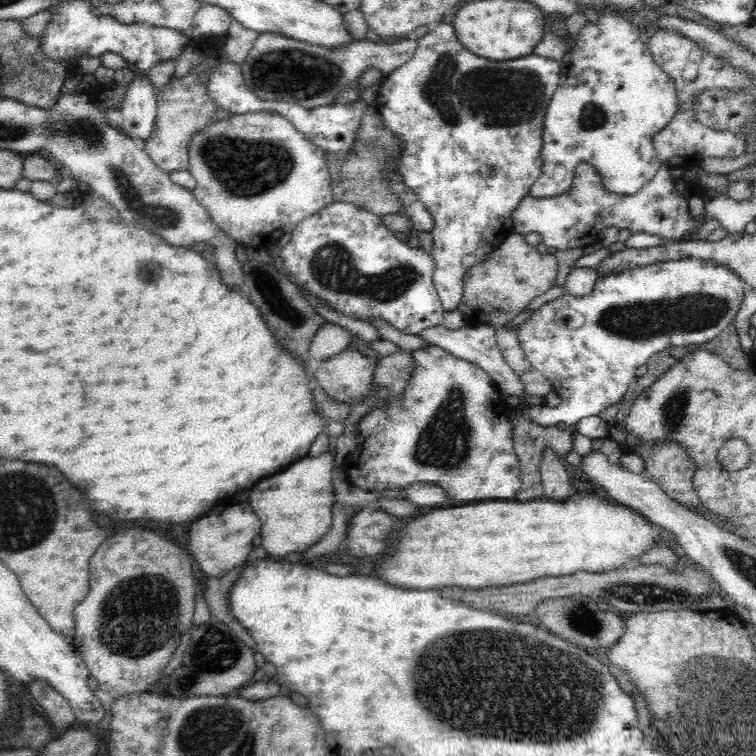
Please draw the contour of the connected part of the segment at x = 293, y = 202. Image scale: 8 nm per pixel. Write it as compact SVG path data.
M269 111L234 115L230 120L197 132L189 144L188 170L196 181L193 195L206 209L212 223L238 244L248 246L252 252L260 250L260 246L266 243L278 242L286 232L292 232L301 220L335 201L325 152L304 137L282 114Z

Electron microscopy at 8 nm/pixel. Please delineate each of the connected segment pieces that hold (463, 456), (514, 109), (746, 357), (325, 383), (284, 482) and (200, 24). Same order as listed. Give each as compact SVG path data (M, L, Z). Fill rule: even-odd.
M430 345L425 349L410 351L412 353L412 366L410 366L410 376L404 390L400 394L388 396L384 400L378 400L380 406L370 406L366 414L356 423L355 443L356 448L348 453L344 462L344 471L348 480L365 491L385 491L397 490L409 487L414 483L434 483L438 484L447 492L447 498L452 500L462 500L462 502L480 502L480 500L508 500L515 498L520 492L521 478L519 460L514 453L512 444L512 433L510 433L509 415L511 408L501 395L496 384L492 382L491 376L482 367L472 365L467 360L458 358L446 352L439 346Z
M439 24L430 29L425 35L417 38L417 49L415 55L392 72L386 73L378 83L379 92L376 94L374 103L377 112L383 117L383 125L399 140L400 154L396 156L396 175L424 204L430 217L432 217L432 228L428 232L432 235L432 245L429 248L433 258L435 269L433 270L433 283L439 294L444 312L456 310L461 306L463 297L463 276L466 271L477 264L483 263L491 254L504 243L504 239L512 234L513 212L517 204L522 200L541 176L542 161L540 161L541 147L543 146L544 118L547 112L548 102L560 82L561 61L528 54L520 59L504 60L496 62L478 56L470 51L456 37L454 25Z
M732 323L727 326L725 332L716 336L712 340L705 342L702 346L696 346L692 348L692 351L708 351L716 353L719 357L722 357L730 367L750 367L753 359L750 354L746 354L741 347L741 342L737 333L735 324Z
M367 341L350 345L344 352L339 352L331 356L326 362L322 362L322 366L315 370L314 378L318 380L318 386L324 390L327 396L352 404L364 398L370 398L370 382L374 368L377 367L377 362L380 360L378 353L374 349L368 348Z
M332 450L326 451L318 456L306 456L252 488L250 506L260 521L261 547L271 559L282 560L284 554L304 552L330 530L333 505L337 504L333 468Z
M214 4L203 5L196 11L190 31L193 36L218 36L227 32L233 17Z

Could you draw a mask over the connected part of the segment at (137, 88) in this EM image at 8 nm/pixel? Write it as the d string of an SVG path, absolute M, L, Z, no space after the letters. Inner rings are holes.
M148 73L135 75L124 88L119 119L122 120L120 129L144 144L151 136L157 113L157 92L153 87Z

